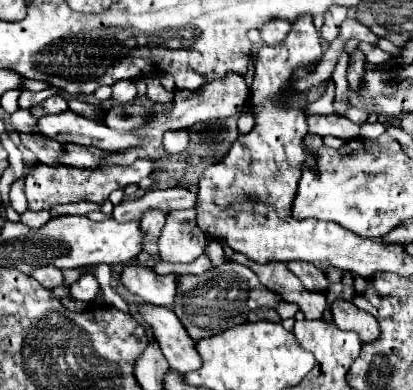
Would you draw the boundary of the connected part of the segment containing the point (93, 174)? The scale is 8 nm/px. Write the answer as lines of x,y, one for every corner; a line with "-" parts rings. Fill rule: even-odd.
141,158
131,166
115,166
111,162
105,162
97,168
69,168
69,166
47,166
47,164
37,164
31,168
31,172
25,176
25,196
29,210
51,210
57,204
69,204
69,202
81,202
81,200
91,200
97,204
103,204
107,196
117,190
125,188
127,184
137,184
141,178
149,176
155,170
153,160

